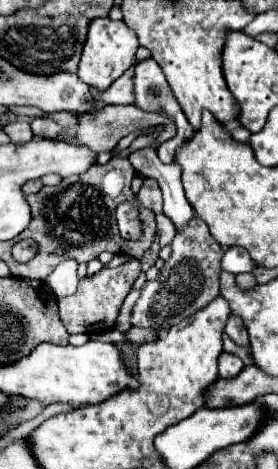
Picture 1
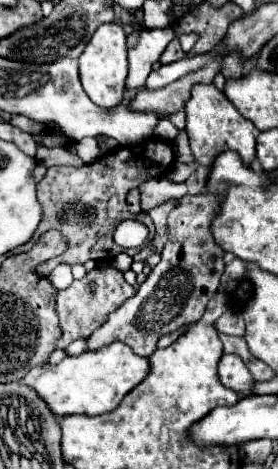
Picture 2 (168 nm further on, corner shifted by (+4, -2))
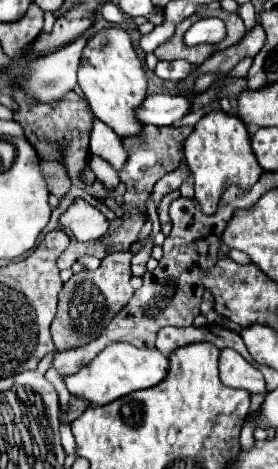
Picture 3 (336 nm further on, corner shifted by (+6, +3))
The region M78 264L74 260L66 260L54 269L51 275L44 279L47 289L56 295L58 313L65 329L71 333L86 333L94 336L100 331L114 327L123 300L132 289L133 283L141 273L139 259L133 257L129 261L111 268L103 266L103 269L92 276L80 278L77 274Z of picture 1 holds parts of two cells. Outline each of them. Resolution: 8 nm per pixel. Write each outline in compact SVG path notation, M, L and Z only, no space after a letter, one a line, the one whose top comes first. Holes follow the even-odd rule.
M133 257L129 261L111 268L103 266L103 269L92 276L82 277L79 280L77 290L74 294L66 297L56 298L58 313L65 329L71 333L86 333L94 336L100 331L114 327L123 300L132 289L133 283L141 273L139 259Z
M74 260L63 261L57 265L51 275L44 279L47 289L53 292L56 298L66 297L76 292L80 280L77 267L78 264Z

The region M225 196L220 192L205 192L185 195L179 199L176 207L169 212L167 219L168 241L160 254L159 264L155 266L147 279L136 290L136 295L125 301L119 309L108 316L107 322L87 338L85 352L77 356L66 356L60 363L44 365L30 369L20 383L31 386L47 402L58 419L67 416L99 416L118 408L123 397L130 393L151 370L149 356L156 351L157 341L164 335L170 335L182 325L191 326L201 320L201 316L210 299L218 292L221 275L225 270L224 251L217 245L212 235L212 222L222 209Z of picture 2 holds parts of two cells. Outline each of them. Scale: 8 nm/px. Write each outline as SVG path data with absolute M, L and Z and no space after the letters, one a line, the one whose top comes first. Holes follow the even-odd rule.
M205 192L196 195L185 195L179 199L176 207L169 212L167 219L168 241L160 254L159 264L155 266L147 279L136 290L136 295L125 301L119 309L108 316L107 322L87 338L85 352L99 351L106 345L112 345L114 341L120 341L129 345L133 352L143 358L148 358L156 351L157 341L164 335L170 335L182 325L191 326L201 320L201 316L210 299L218 292L221 275L225 270L223 262L224 251L217 245L212 235L212 222L222 209L225 196L220 192Z
M114 341L99 351L66 356L57 365L46 362L34 367L20 383L35 389L58 419L67 416L99 416L118 408L123 397L146 380L150 370L149 358L135 354L129 345Z

